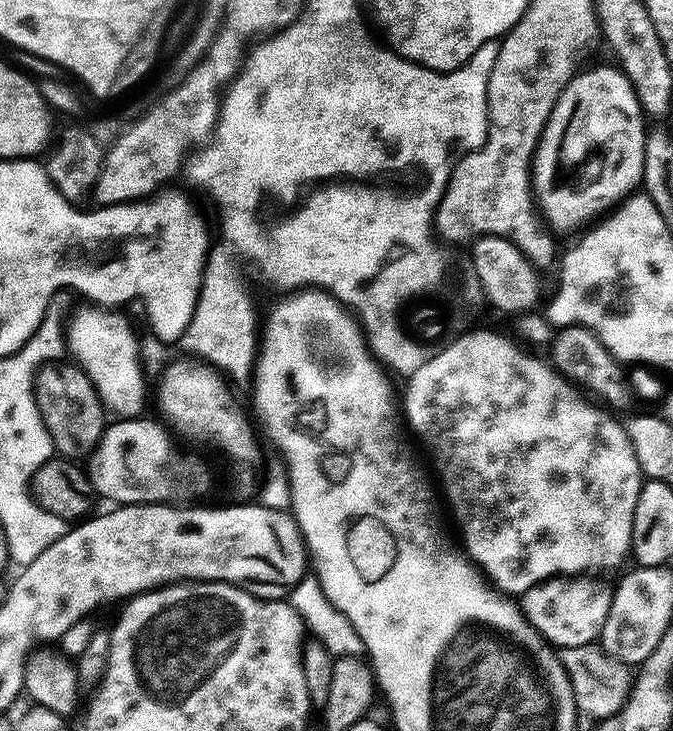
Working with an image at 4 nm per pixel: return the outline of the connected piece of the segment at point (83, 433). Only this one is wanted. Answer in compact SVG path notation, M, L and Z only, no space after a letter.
M64 363L41 364L32 378L32 393L38 406L38 414L46 426L48 436L52 439L53 449L61 457L80 458L95 445L104 432L106 409L88 375L75 363Z

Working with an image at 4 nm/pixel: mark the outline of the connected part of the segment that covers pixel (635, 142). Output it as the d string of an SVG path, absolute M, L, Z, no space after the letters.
M619 67L592 68L581 76L580 73L573 75L544 123L530 163L534 200L549 229L557 228L560 232L583 229L587 220L595 221L637 191L644 175L646 127L643 118L636 91Z

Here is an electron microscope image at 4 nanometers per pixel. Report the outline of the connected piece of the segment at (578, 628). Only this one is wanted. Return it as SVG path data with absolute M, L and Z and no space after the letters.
M561 574L536 584L522 594L522 607L528 621L557 649L577 648L599 637L612 605L613 589L604 580L591 580L588 574Z

